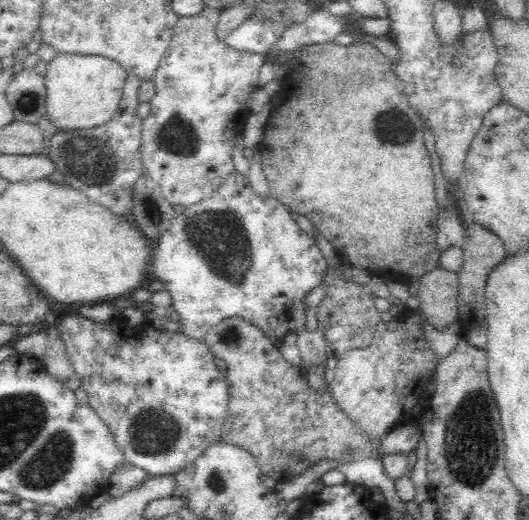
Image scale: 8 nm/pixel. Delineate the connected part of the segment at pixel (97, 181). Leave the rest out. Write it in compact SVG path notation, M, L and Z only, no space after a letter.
M127 74L116 114L106 124L76 130L57 131L45 142L55 170L65 176L64 184L83 192L92 202L105 206L118 216L132 217L132 190L141 176L147 174L142 163L142 119L138 117L139 91L143 81Z

